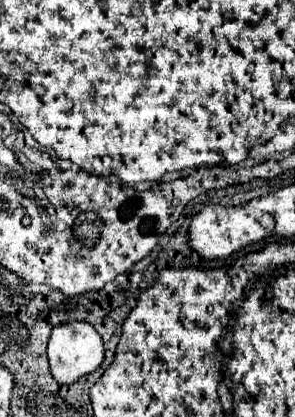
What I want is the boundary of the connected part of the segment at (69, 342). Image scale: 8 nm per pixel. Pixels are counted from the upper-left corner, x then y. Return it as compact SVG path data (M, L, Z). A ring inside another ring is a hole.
M74 321L60 325L52 331L52 337L48 341L48 361L50 361L50 373L60 385L74 385L78 379L94 373L104 359L104 349L102 349L102 339L90 327L90 323L84 321Z

